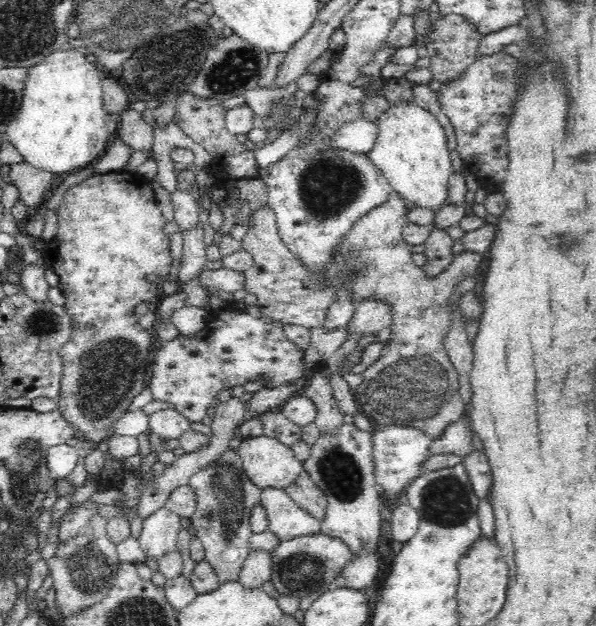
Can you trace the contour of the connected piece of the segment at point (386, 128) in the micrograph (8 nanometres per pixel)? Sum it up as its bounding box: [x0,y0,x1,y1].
[369,101,452,211]

